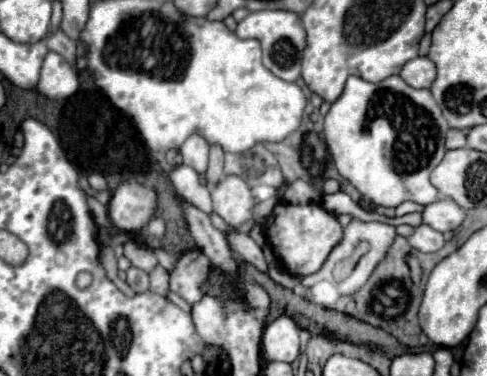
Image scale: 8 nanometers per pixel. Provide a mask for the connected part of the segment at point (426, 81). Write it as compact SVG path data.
M413 58L405 62L399 76L413 88L429 88L435 80L435 64L429 58Z

